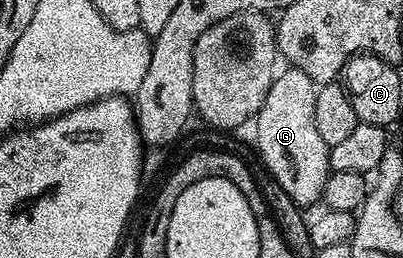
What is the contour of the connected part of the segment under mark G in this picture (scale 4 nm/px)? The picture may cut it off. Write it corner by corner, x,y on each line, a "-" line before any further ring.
284,67
277,72
272,81
270,91
262,103
259,113
254,118
256,125
256,149
264,160
263,168
275,179
278,187
294,199
294,203
301,207
309,207
321,200
324,196
326,179
330,172
328,164
329,145
318,135
318,127
314,123
314,103
316,102
316,90
318,86
310,79
310,75
302,75
302,71
291,67

